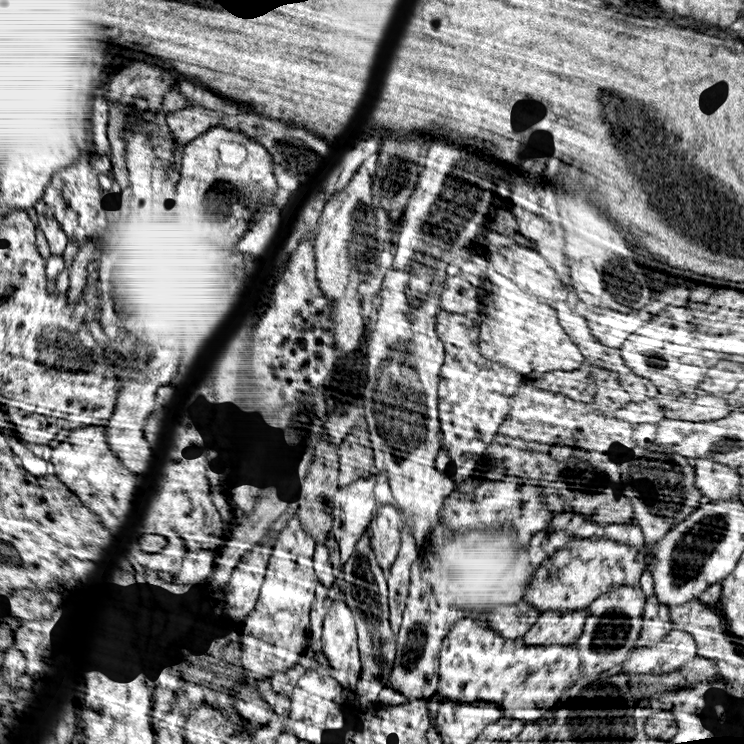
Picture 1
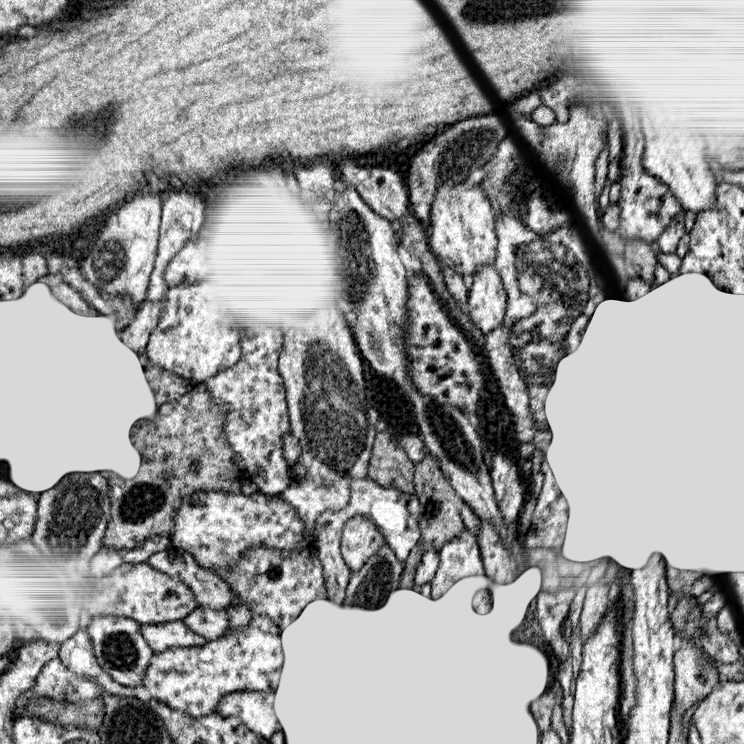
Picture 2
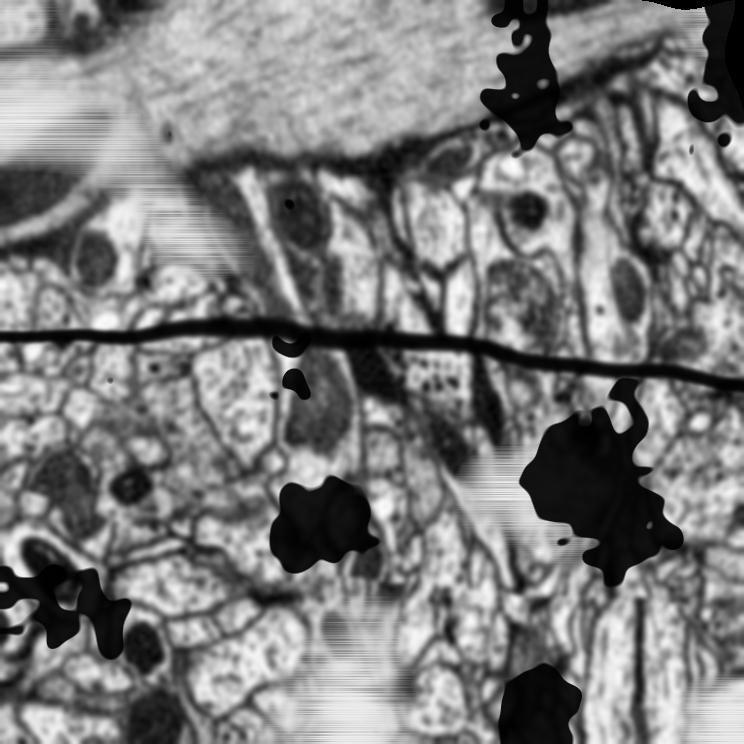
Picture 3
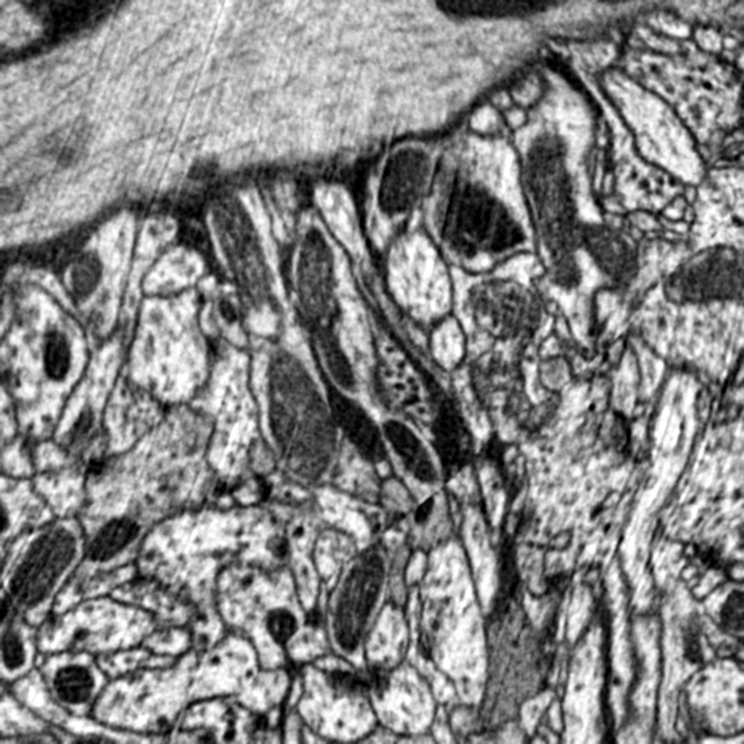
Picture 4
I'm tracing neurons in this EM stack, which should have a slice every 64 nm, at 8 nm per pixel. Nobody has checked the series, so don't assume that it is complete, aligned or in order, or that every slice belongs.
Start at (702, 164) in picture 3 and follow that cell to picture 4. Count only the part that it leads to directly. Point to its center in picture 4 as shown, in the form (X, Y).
(668, 145)

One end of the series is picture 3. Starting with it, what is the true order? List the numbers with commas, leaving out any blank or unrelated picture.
3, 1, 2, 4

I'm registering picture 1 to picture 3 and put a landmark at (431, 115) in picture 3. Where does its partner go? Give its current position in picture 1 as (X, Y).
(313, 109)

